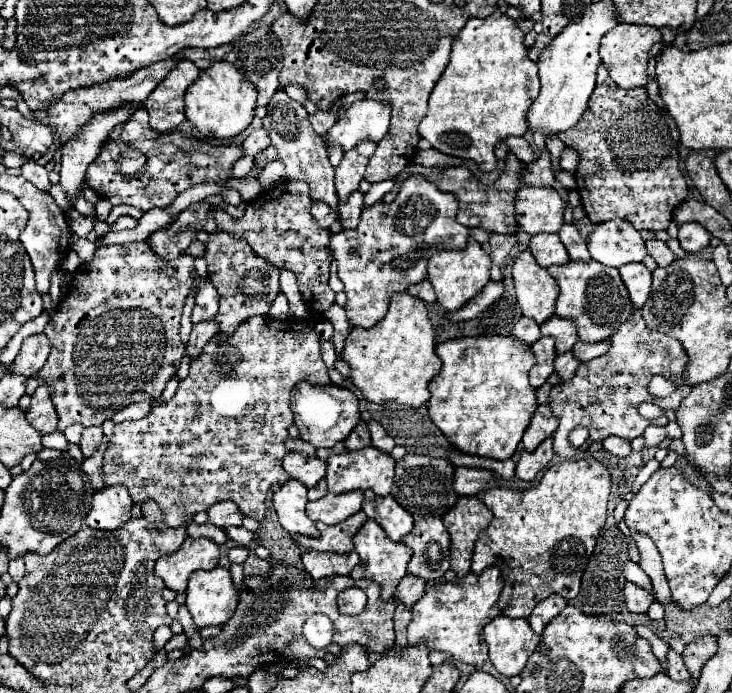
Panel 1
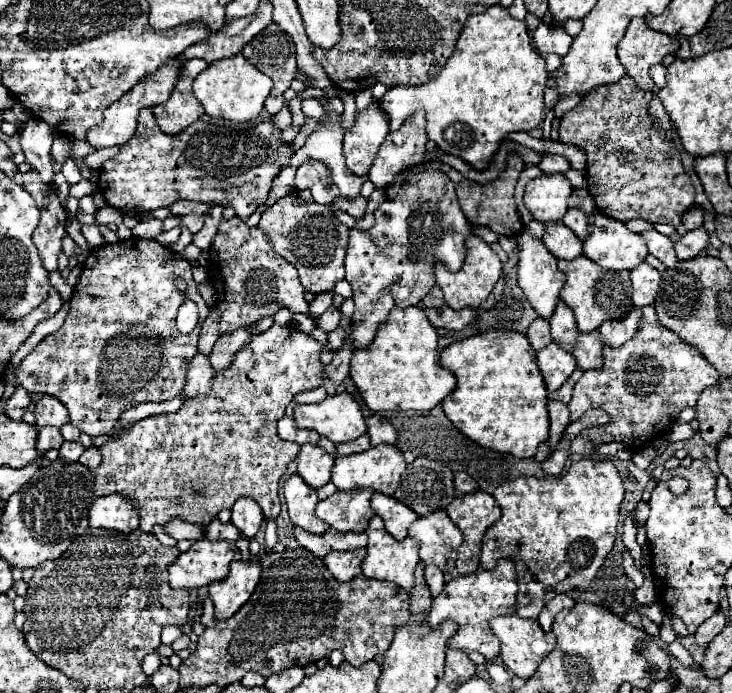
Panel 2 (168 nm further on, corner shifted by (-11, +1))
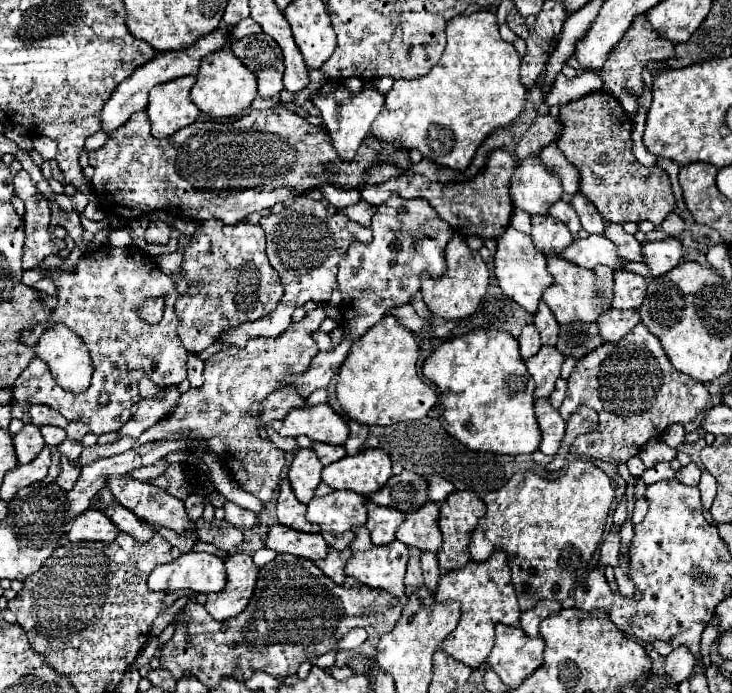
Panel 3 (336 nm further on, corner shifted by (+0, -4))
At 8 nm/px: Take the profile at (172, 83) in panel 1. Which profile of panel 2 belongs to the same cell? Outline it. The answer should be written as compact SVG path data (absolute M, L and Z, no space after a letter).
M186 60L170 100L152 108L156 122L164 134L178 134L204 114L204 106L192 94L194 78L206 68L204 60Z

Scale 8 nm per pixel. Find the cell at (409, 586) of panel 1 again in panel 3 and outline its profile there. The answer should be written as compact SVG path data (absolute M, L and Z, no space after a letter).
M423 553L421 555L421 567L423 567L423 577L425 577L425 587L429 591L435 591L437 589L437 581L439 581L437 557L433 553Z

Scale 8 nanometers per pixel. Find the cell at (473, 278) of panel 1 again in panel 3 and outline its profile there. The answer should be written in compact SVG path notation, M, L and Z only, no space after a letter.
M457 233L447 243L445 259L447 259L447 271L445 271L443 277L433 279L427 273L421 275L421 293L423 293L423 299L425 299L429 311L435 317L441 317L441 319L447 319L447 321L469 317L469 315L473 315L477 311L481 299L487 293L487 287L489 287L489 269L487 269L487 263L481 259L479 251L469 249L467 243L465 243L465 239L461 235L457 235Z

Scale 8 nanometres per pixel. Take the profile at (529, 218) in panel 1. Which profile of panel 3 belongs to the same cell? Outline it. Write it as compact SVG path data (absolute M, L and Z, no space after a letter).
M529 157L517 165L515 175L511 179L511 199L517 209L529 215L547 215L549 207L561 199L561 193L561 181L543 167L539 157Z

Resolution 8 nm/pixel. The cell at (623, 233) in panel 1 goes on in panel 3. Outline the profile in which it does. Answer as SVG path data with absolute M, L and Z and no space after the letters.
M597 233L585 239L575 239L559 257L577 263L579 267L585 269L593 269L595 265L607 265L613 271L623 269L623 261L617 255L617 245L605 239L605 235L597 235Z

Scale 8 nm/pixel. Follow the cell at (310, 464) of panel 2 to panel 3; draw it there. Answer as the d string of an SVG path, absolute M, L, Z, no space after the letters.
M297 449L295 459L289 467L289 481L295 491L295 497L301 503L309 503L313 499L315 487L321 483L321 461L317 459L313 449Z

